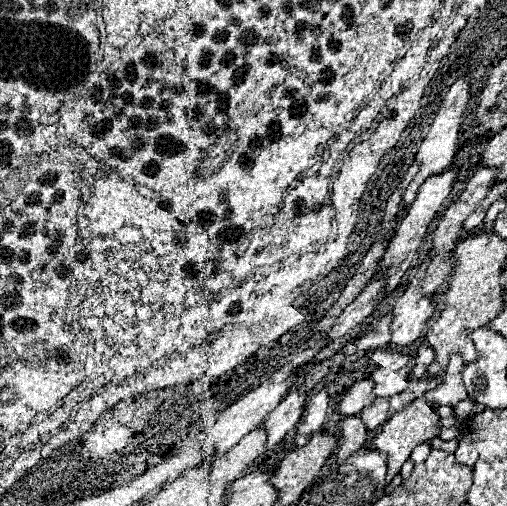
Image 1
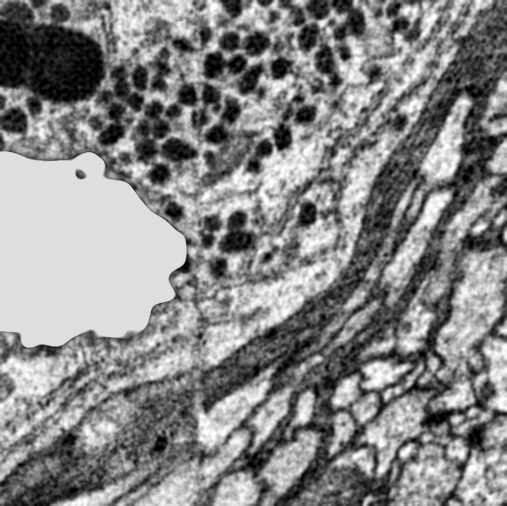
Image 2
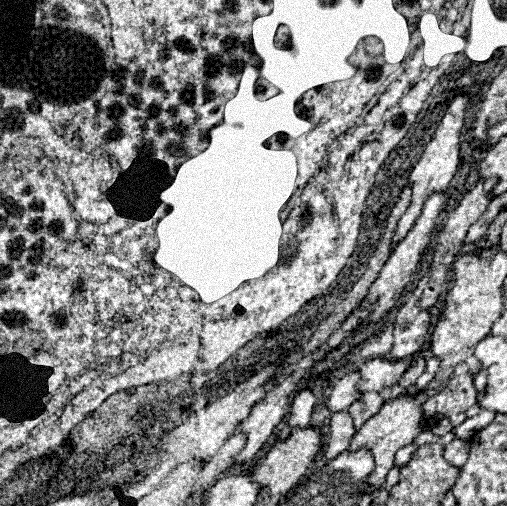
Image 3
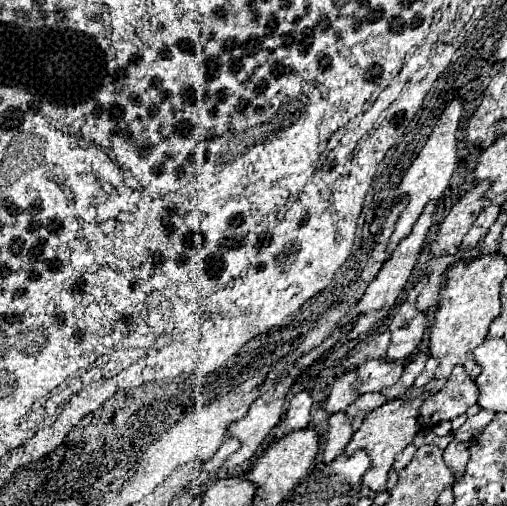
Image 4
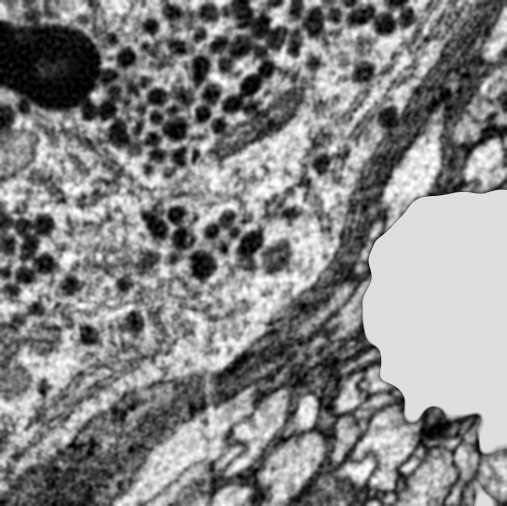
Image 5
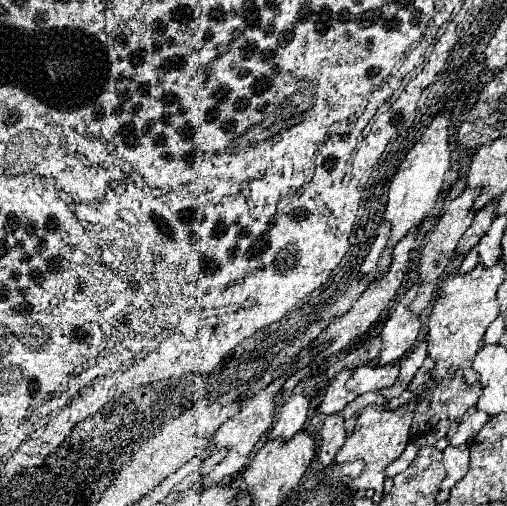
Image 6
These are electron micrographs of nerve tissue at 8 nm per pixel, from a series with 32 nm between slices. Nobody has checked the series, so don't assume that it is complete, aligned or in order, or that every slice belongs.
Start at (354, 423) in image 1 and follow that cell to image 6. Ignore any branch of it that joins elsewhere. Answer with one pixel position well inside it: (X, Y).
(334, 432)

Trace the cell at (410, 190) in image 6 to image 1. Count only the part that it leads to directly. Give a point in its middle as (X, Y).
(439, 149)

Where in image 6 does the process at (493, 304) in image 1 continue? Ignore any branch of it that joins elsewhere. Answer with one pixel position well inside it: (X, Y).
(467, 304)

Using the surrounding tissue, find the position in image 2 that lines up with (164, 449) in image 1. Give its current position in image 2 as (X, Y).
(155, 443)

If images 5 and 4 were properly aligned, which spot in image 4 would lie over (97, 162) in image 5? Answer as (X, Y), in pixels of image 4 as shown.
(107, 163)

